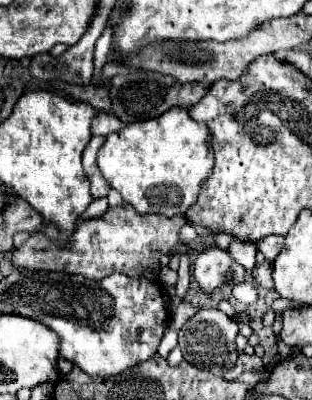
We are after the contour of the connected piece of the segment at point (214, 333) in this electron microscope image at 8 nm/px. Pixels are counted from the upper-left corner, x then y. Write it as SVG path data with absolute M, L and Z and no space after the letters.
M199 309L179 331L179 347L183 351L183 357L195 365L197 369L209 371L217 377L223 377L225 371L235 367L239 359L239 351L235 347L235 339L239 335L237 323L227 317L219 309Z

